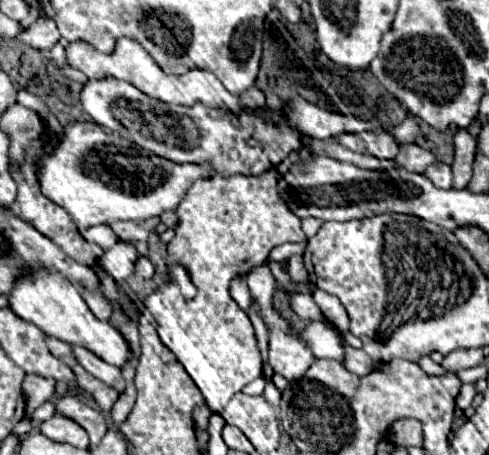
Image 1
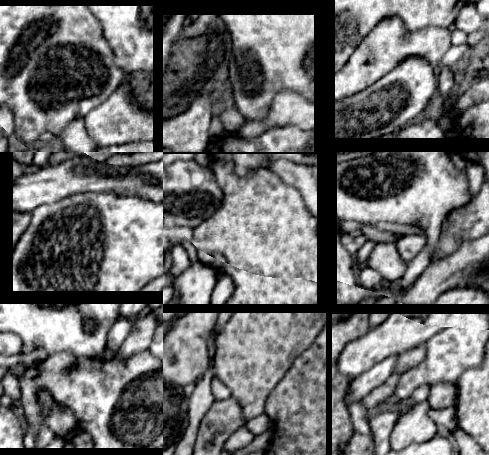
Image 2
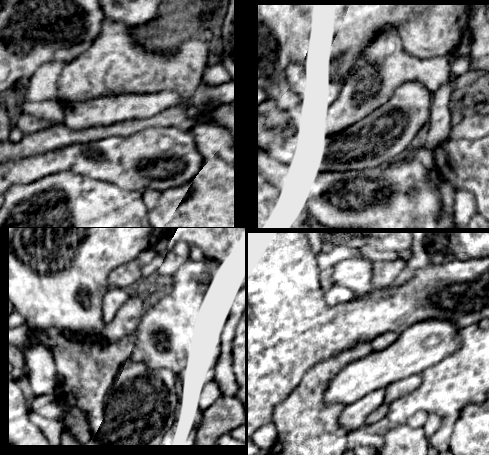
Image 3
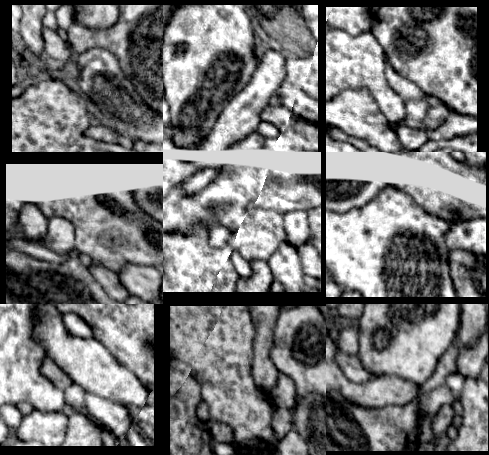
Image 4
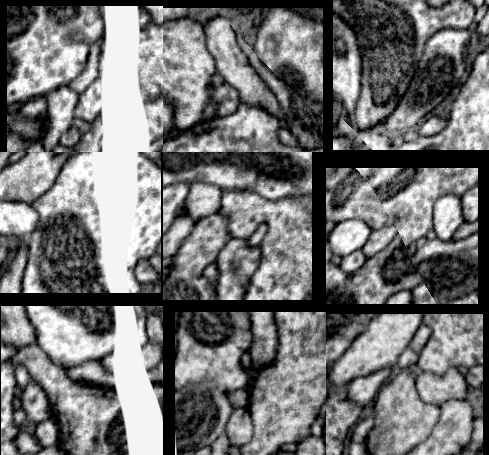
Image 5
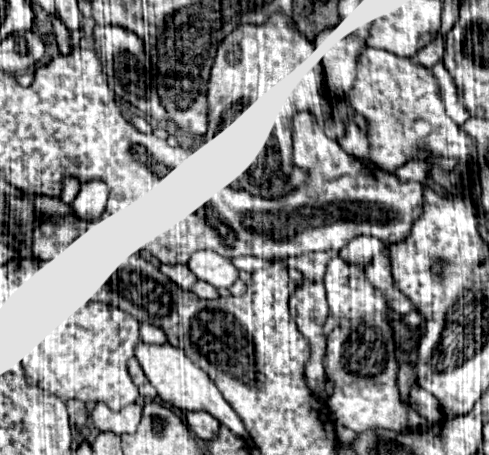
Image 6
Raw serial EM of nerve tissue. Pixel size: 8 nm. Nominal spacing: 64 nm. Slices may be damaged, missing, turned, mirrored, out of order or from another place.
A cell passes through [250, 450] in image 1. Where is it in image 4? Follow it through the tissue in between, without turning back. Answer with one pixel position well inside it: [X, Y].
[222, 433]

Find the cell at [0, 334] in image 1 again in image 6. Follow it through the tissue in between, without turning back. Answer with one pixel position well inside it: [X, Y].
[81, 351]

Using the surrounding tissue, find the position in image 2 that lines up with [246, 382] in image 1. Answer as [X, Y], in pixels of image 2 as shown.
[226, 386]

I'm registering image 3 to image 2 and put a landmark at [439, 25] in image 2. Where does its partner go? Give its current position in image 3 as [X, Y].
[436, 60]

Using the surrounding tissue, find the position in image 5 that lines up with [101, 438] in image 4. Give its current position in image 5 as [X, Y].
[387, 401]

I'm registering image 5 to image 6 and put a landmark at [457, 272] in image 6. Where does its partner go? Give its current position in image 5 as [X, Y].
[80, 213]

